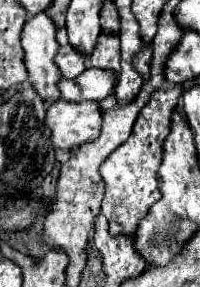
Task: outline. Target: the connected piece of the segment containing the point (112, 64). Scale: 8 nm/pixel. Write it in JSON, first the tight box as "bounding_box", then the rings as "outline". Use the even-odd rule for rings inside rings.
{"bounding_box":[88,38,120,72],"outline":[[[100,38],[96,48],[92,50],[88,62],[94,68],[118,72],[118,68],[120,68],[120,44],[118,44],[118,38]]]}

